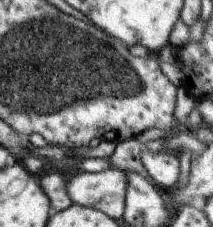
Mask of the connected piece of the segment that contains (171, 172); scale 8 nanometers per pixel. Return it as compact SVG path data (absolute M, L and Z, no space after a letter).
M142 148L141 158L146 171L155 180L159 188L170 190L176 186L176 180L180 174L176 156L164 151L151 153Z

